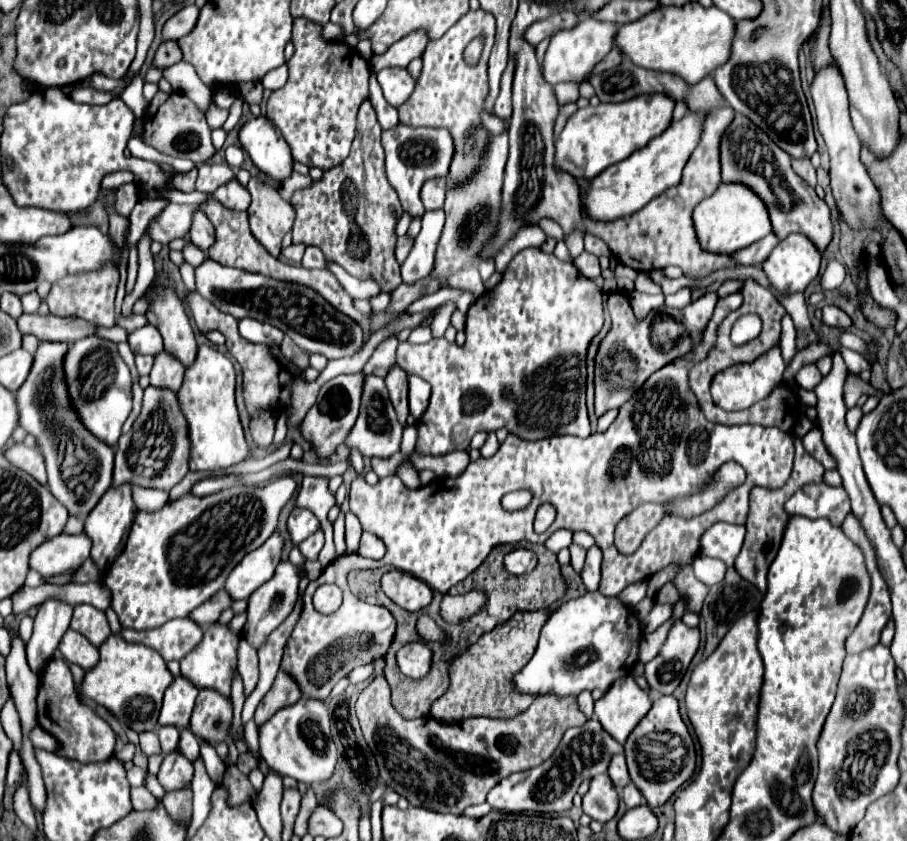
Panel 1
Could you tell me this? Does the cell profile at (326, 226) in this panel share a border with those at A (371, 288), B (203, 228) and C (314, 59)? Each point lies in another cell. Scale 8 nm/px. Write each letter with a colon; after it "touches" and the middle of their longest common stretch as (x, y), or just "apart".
A: touches (354, 275)
B: apart
C: touches (352, 140)

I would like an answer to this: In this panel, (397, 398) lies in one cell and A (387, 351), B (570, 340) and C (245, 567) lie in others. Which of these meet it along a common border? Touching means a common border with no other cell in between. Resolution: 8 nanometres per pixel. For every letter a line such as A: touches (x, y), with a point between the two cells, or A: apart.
A: touches (389, 371)
B: touches (402, 368)
C: apart

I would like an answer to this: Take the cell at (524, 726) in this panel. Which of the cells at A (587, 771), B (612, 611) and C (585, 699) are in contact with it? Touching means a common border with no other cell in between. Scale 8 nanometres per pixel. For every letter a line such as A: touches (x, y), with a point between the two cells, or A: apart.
A: touches (539, 763)
B: touches (558, 694)
C: touches (581, 709)

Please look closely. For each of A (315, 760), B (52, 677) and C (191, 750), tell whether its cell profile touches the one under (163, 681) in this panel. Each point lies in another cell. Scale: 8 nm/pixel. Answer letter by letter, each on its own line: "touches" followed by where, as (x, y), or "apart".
A: apart
B: touches (80, 695)
C: apart

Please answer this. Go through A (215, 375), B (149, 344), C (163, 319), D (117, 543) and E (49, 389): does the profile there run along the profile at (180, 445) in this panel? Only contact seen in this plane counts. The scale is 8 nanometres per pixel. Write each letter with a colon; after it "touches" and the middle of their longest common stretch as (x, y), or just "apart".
A: touches (187, 429)
B: apart
C: apart
D: touches (121, 485)
E: touches (111, 476)

